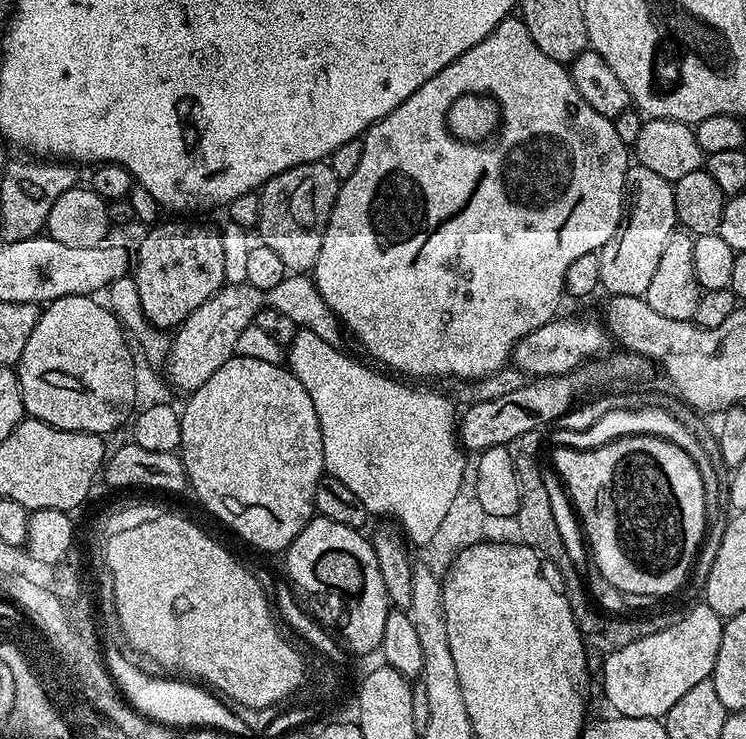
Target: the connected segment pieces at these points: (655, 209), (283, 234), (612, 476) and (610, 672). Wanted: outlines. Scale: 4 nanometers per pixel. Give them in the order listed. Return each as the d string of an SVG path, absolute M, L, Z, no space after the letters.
M638 163L629 165L625 184L628 207L624 225L615 240L605 244L599 252L600 285L609 291L609 295L643 297L647 293L659 259L678 226L673 190L673 183L659 177L654 170Z
M315 160L313 164L299 164L270 178L259 189L259 243L274 250L289 273L308 274L315 269L318 250L322 250L322 238L326 234L341 183L331 163Z
M641 434L639 436L623 436L621 440L611 440L609 444L604 444L600 448L561 448L555 449L552 460L556 463L556 472L564 479L564 484L568 487L568 492L572 495L572 504L576 507L576 512L580 515L580 520L584 523L584 532L588 535L588 544L592 547L592 556L596 559L595 571L598 571L610 582L612 586L618 586L625 596L635 598L635 596L668 596L671 592L676 592L684 584L684 579L688 576L688 567L692 564L692 559L696 556L696 547L700 544L700 539L704 536L704 480L700 477L700 468L692 461L692 456L688 453L687 447L674 444L671 440L663 440L660 436L651 434Z
M700 602L697 603L697 608L692 608L684 617L673 619L670 626L666 626L662 630L658 630L649 636L638 638L634 642L630 642L630 646L622 646L622 650L611 652L608 657L603 661L604 663L604 692L608 695L610 703L616 707L615 711L622 716L629 716L630 718L650 718L655 720L663 718L668 715L670 706L674 706L674 702L678 702L678 698L682 698L682 694L686 694L686 690L690 690L693 686L698 686L698 682L709 679L712 671L714 670L714 658L718 658L718 642L722 642L722 630L724 629L724 620L707 604Z

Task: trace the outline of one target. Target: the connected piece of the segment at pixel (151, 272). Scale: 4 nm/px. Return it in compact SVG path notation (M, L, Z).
M164 224L149 227L140 240L136 252L134 248L134 279L138 286L138 298L142 302L144 317L153 328L175 330L206 298L213 296L226 283L228 272L228 252L224 240L216 232L203 228L200 224Z

